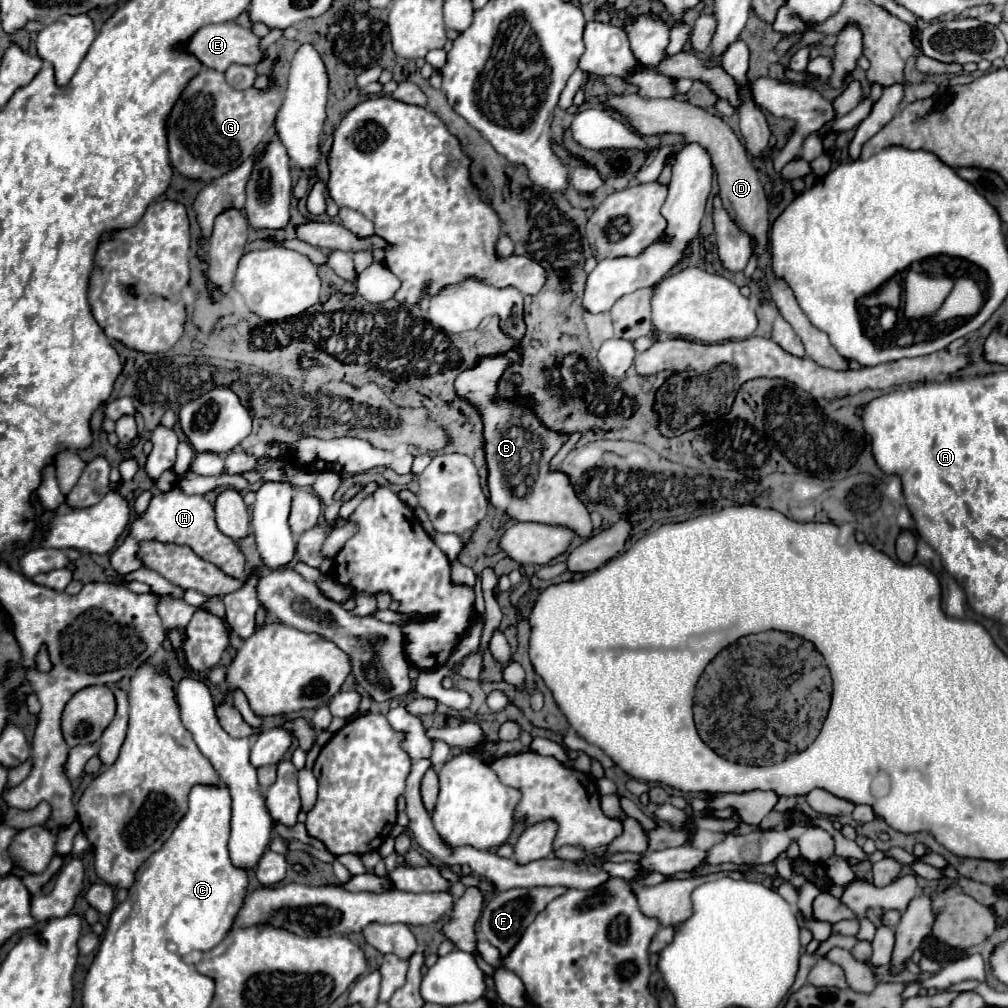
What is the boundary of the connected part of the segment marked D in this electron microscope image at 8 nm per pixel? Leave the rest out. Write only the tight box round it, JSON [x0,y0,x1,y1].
[609,94,769,270]

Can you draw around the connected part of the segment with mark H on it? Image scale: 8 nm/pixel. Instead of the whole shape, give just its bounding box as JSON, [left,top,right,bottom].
[110,486,245,580]

